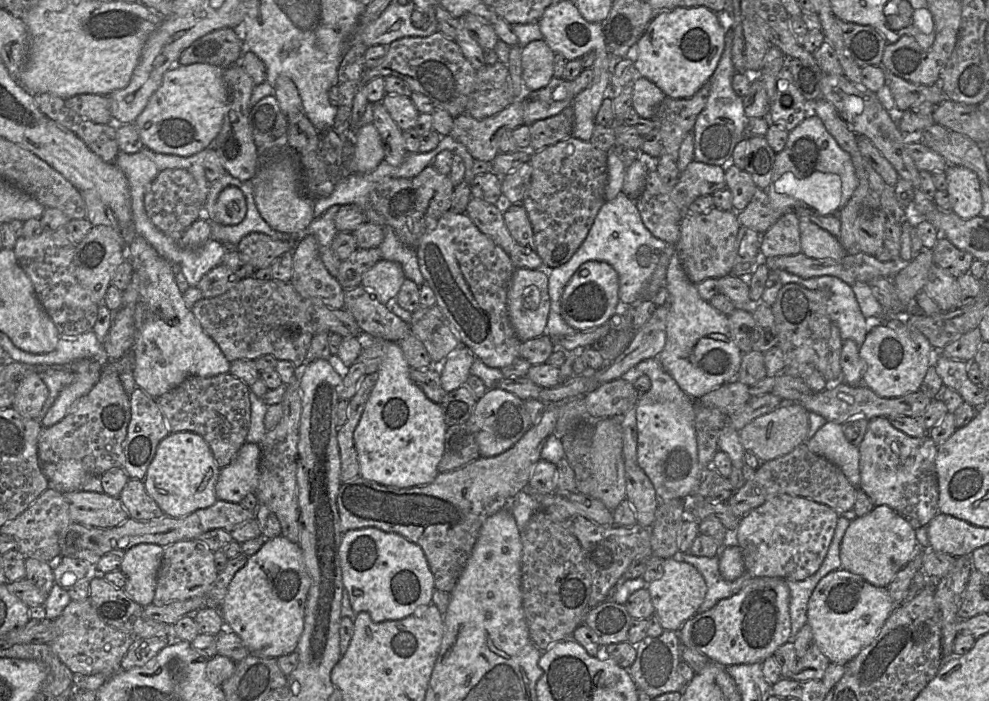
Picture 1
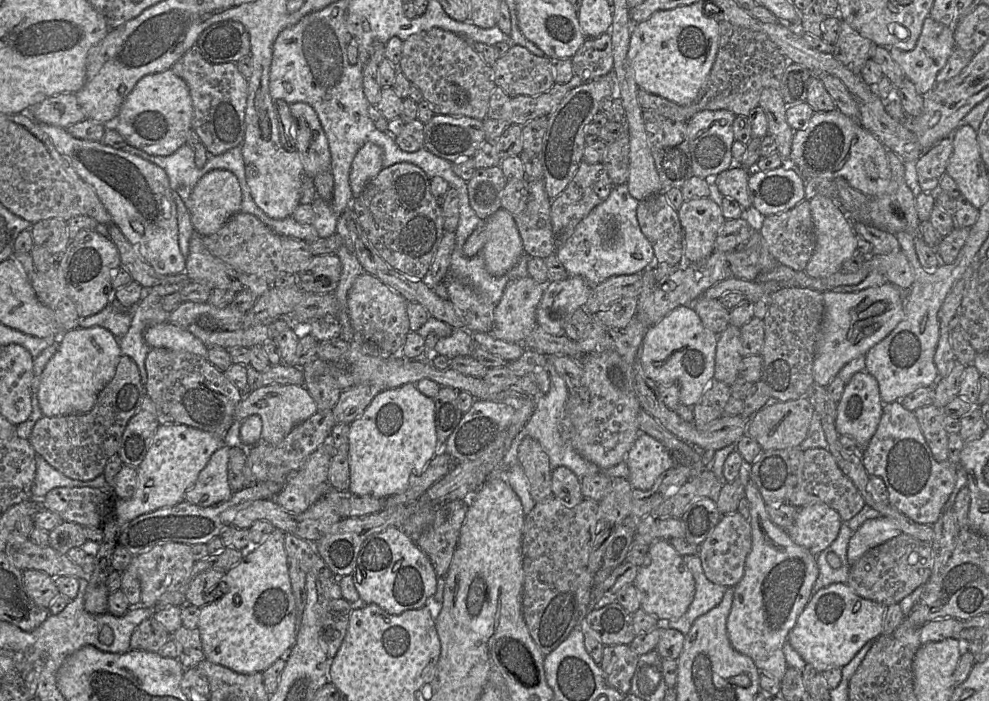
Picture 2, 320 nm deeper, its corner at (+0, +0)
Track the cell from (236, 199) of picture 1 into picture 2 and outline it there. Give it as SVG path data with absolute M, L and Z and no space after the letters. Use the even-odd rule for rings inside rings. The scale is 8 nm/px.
M215 169L200 178L187 202L192 226L201 236L216 233L234 214L241 211L242 193L237 177L229 170Z

